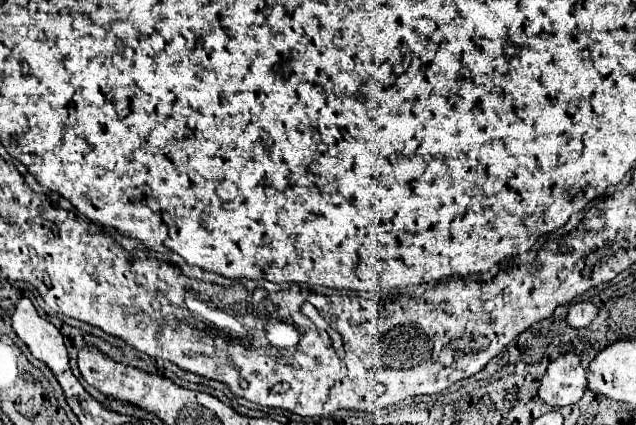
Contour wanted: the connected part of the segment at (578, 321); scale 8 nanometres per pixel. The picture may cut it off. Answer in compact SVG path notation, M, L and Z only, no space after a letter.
M582 301L582 303L576 303L576 305L570 307L570 311L568 311L568 323L572 327L586 327L596 315L598 315L596 305Z

